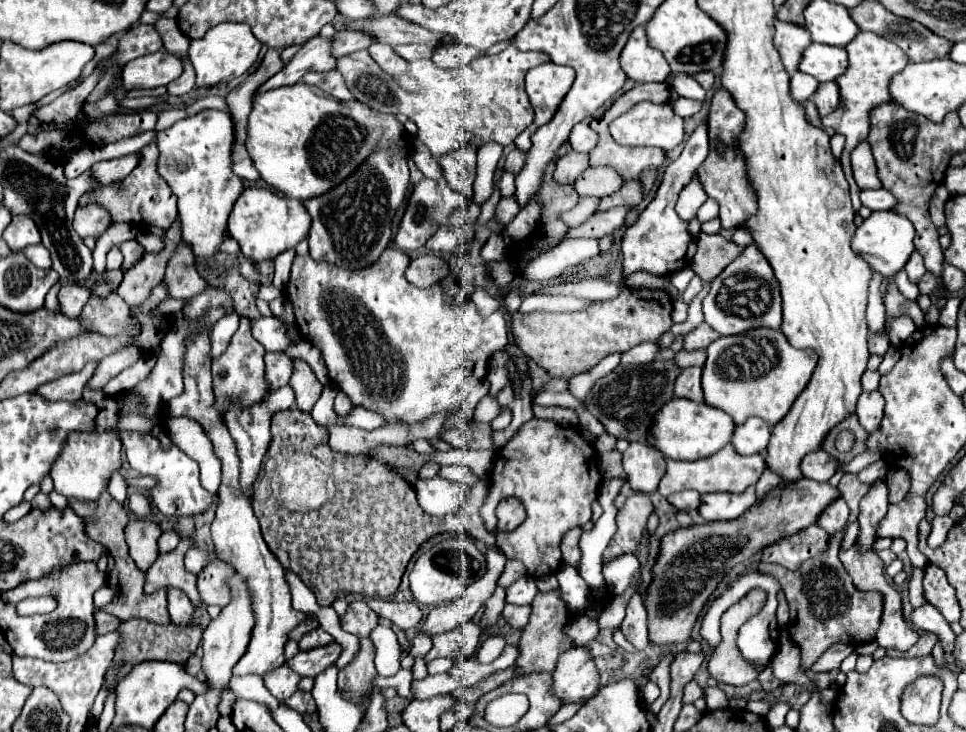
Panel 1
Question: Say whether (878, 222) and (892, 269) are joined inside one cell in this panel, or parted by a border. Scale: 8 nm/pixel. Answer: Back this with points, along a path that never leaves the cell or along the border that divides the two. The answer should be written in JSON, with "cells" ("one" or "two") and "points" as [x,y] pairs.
{"cells":"one","points":[[889,241]]}

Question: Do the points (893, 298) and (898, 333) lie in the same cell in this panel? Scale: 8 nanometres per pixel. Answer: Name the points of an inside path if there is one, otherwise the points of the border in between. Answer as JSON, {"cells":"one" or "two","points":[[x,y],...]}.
{"cells":"two","points":[[896,318],[898,318],[899,316],[911,317],[914,320],[914,323],[916,324],[916,327],[918,329]]}

